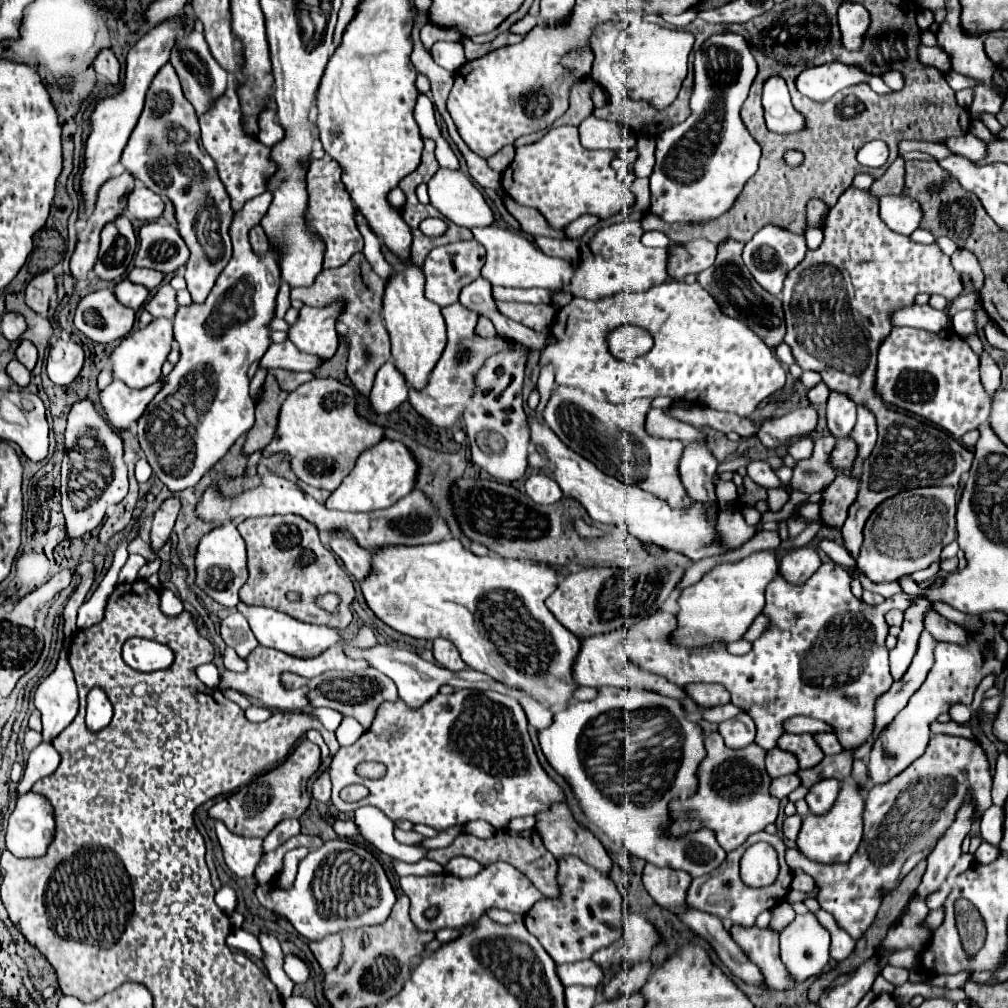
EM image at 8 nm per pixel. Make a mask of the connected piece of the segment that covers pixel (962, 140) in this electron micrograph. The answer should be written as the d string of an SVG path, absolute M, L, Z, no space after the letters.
M964 133L962 137L952 137L952 139L946 139L944 145L956 153L956 155L962 155L962 157L968 157L972 161L980 161L984 159L986 155L986 143L980 141L978 137L970 135L970 133Z

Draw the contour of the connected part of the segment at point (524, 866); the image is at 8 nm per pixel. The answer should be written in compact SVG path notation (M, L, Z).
M528 829L522 833L514 833L514 831L498 831L494 837L490 839L480 839L474 835L460 835L454 839L454 845L448 845L444 849L432 849L428 853L428 859L446 865L452 857L456 855L464 855L470 859L476 859L480 865L492 865L498 861L506 861L510 865L514 865L518 871L522 871L538 889L542 895L550 897L550 895L558 895L558 887L556 887L556 859L554 855L542 845L542 837L538 837L536 829Z

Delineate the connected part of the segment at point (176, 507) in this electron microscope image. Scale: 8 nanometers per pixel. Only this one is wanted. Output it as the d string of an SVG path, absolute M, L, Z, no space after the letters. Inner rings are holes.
M170 497L154 513L154 521L152 521L152 547L154 549L162 547L166 539L170 537L178 511L180 511L180 501L176 497Z

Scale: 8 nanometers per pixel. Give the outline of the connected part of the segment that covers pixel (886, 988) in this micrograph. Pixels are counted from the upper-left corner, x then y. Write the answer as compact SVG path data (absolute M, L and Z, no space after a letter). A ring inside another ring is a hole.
M882 974L878 975L878 977L875 979L873 985L872 985L872 991L878 996L882 993L888 993L890 995L893 994L895 987L886 981Z

